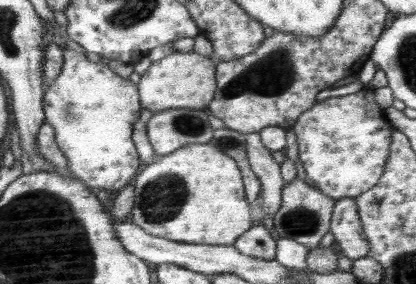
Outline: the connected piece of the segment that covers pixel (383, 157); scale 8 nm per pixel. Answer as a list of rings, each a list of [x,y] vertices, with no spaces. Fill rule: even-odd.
[[[366,88],[341,97],[329,97],[316,103],[298,118],[292,130],[297,136],[298,156],[304,165],[306,176],[319,192],[335,201],[358,197],[378,185],[383,177],[388,162],[388,151],[395,134],[395,129],[387,120],[386,110],[381,109],[374,98],[374,90]]]

